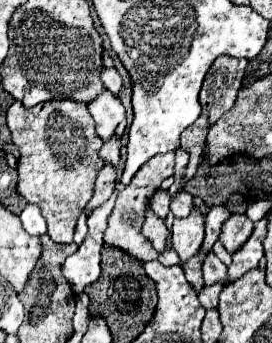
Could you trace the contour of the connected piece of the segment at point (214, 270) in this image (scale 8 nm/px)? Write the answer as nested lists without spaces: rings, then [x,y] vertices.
[[[209,253],[203,263],[203,277],[205,277],[205,285],[213,285],[213,283],[225,285],[227,283],[227,267],[213,253]]]

